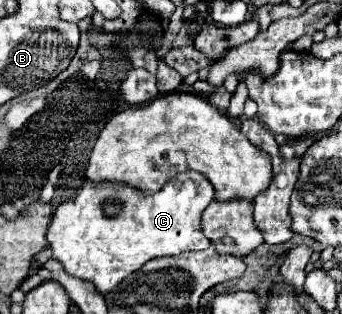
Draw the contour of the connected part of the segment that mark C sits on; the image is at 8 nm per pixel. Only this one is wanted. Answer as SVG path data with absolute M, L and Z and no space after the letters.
M192 171L178 173L158 193L152 193L152 197L140 197L140 193L132 193L132 189L122 187L124 185L120 185L120 189L116 189L116 185L104 185L104 189L92 189L92 185L84 181L74 201L58 205L48 227L48 245L52 249L52 259L60 261L68 275L90 281L100 295L108 295L122 279L138 271L146 261L154 257L174 257L184 251L202 251L210 247L210 241L200 229L202 211L214 199L214 187L210 185L210 181L206 181L206 177Z

